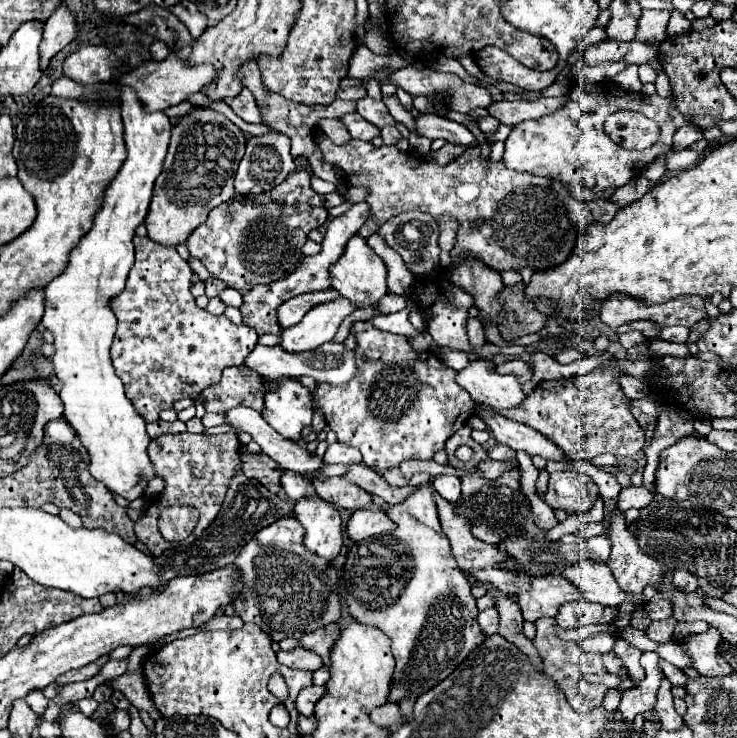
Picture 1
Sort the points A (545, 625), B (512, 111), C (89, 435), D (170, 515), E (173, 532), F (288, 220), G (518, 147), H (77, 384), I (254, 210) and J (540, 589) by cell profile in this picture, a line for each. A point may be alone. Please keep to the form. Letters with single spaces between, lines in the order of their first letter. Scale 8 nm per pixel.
A
B
C H
D E
F I
G
J

